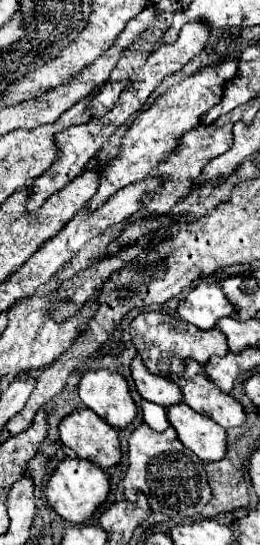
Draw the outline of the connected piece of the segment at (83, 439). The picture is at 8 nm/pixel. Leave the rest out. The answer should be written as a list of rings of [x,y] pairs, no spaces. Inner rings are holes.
[[[77,409],[59,423],[61,443],[77,453],[77,457],[97,463],[103,469],[121,461],[119,431],[105,423],[91,409]]]

